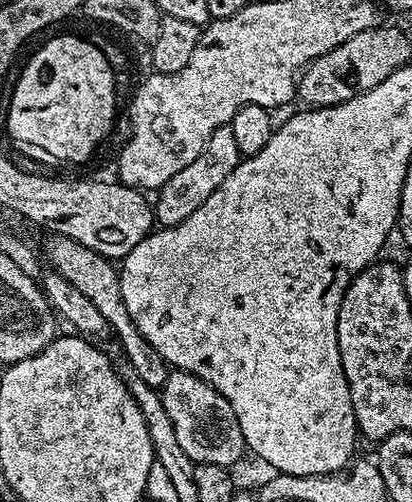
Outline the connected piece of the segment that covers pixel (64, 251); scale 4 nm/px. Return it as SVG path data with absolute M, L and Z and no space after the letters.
M54 235L45 248L45 256L49 266L56 270L65 280L73 284L83 296L91 299L97 310L106 318L110 331L116 334L121 348L132 368L134 377L145 381L150 387L162 389L167 379L169 367L159 352L143 336L129 316L129 310L125 308L124 297L121 296L121 286L118 269L114 263L92 249L85 248L72 238Z

